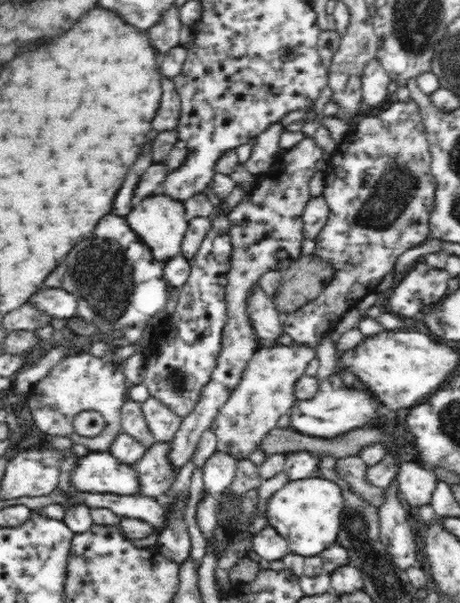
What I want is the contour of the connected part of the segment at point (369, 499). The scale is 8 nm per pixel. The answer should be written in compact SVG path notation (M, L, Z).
M358 455L333 458L333 474L345 482L349 492L359 500L379 509L388 496L388 488L375 485L368 476L369 465Z

